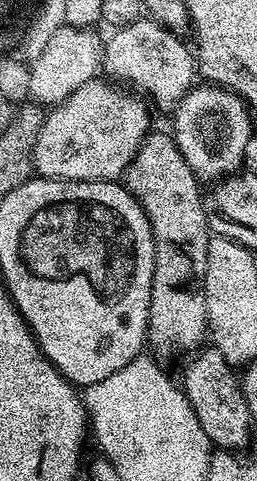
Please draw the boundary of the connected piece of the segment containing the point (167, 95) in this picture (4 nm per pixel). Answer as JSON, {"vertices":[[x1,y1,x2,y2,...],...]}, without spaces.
{"vertices":[[149,18,130,23,128,27,119,28,110,35,103,47,103,73,117,81,131,84,145,95,150,94,149,99,162,108,170,110,177,107,196,80,198,71,193,49,189,49,177,33,168,31]]}

